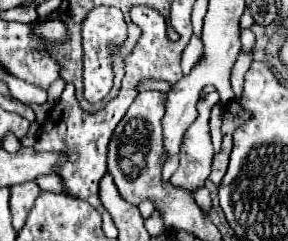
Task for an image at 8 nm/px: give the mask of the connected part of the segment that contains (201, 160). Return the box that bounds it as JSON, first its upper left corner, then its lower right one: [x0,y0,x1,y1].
[170,94,220,192]

